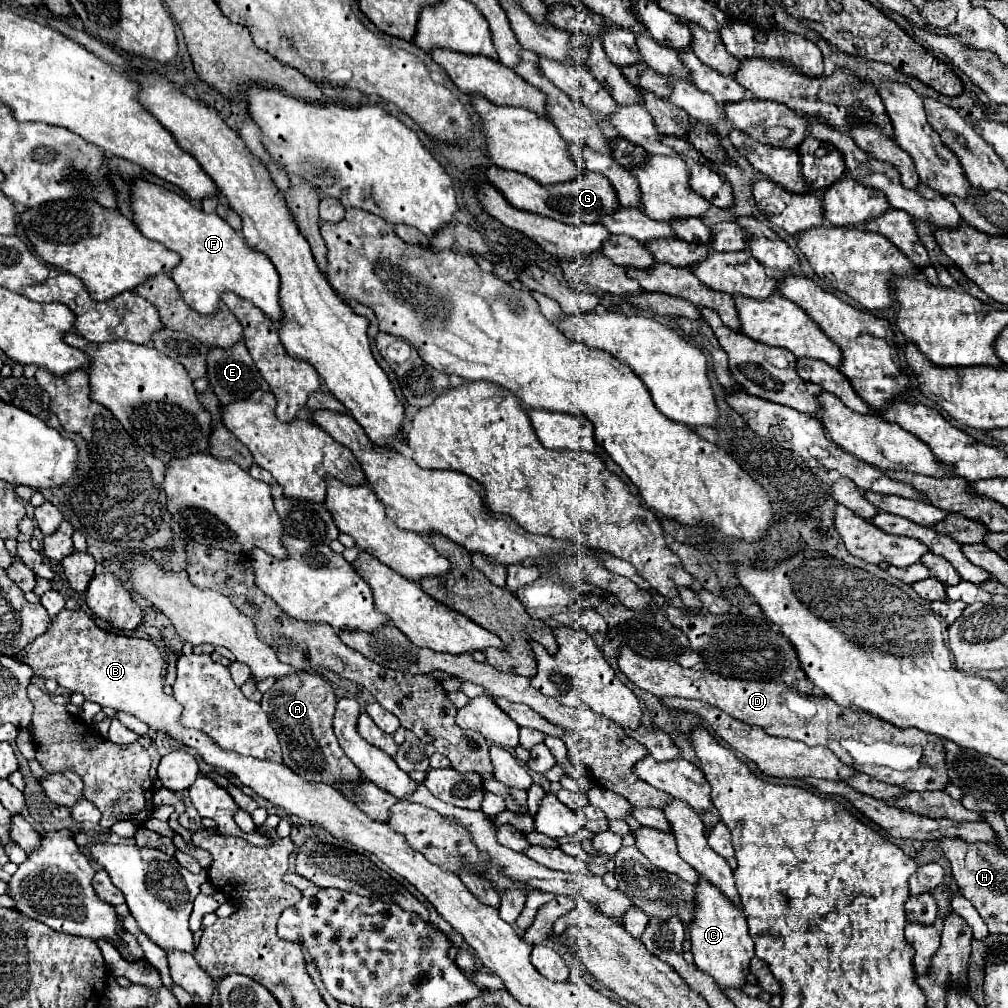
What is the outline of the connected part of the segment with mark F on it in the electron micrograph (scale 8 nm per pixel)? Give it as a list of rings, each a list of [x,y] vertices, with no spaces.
[[[133,179],[131,185],[131,211],[137,229],[167,249],[179,253],[181,261],[171,269],[171,279],[177,283],[181,299],[197,313],[215,313],[219,309],[219,297],[225,291],[233,291],[239,297],[251,301],[273,321],[281,321],[279,305],[279,277],[267,255],[247,247],[245,239],[233,231],[217,213],[205,213],[193,207],[181,195],[153,185],[145,179]]]

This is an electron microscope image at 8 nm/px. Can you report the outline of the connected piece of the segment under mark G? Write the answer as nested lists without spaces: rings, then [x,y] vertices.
[[[487,167],[485,175],[491,185],[499,187],[499,191],[505,195],[505,199],[523,211],[537,213],[543,217],[551,217],[561,223],[577,225],[577,223],[597,223],[601,215],[609,215],[617,209],[619,201],[615,197],[615,191],[611,189],[611,183],[607,183],[607,177],[591,171],[579,173],[577,179],[567,181],[567,183],[555,183],[555,185],[541,185],[535,179],[521,175],[517,171],[501,169],[501,167]]]

